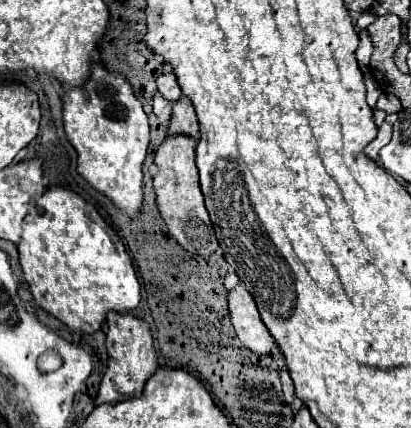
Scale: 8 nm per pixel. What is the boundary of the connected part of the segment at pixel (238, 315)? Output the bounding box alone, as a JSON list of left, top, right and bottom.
[229,284,275,354]

